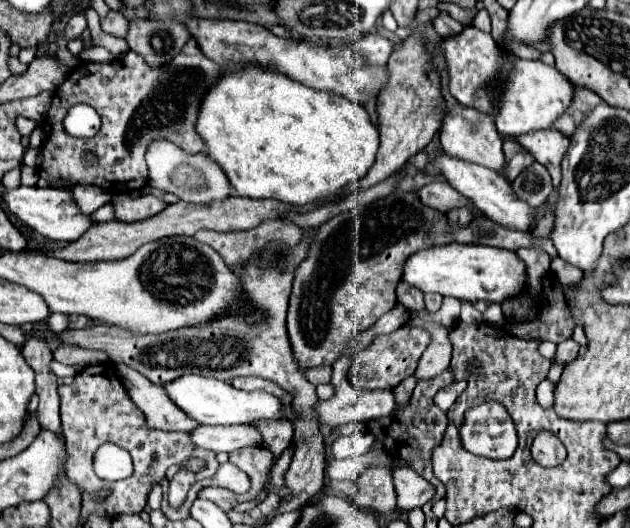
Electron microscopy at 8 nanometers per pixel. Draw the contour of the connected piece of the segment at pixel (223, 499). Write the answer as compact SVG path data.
M210 486L210 488L202 488L202 490L198 492L198 498L210 500L210 502L214 502L216 506L220 506L224 512L228 512L228 510L234 508L234 504L236 504L236 500L238 500L238 494L228 492L228 490L224 490L224 488Z

